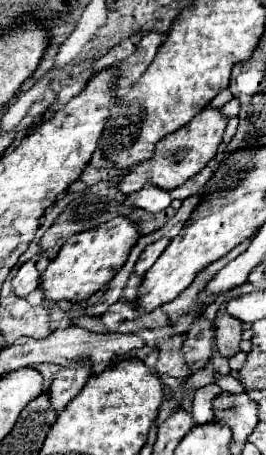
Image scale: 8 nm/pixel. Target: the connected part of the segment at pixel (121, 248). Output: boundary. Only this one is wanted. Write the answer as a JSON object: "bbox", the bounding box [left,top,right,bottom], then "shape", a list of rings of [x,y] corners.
{"bbox":[41,216,139,302],"shape":[[[117,216],[111,222],[101,224],[93,230],[75,234],[69,242],[65,242],[57,258],[53,258],[51,264],[41,274],[41,288],[45,300],[83,302],[91,298],[97,290],[101,290],[107,282],[111,282],[117,270],[127,262],[127,256],[137,240],[139,240],[139,232],[135,230],[135,224],[125,216]]]}

